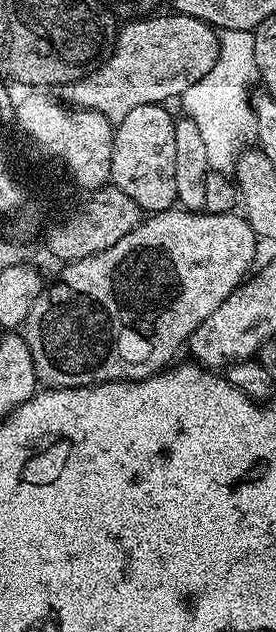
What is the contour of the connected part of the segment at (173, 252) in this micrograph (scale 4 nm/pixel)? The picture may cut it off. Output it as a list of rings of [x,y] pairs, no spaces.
[[[173,207],[164,210],[163,213],[149,216],[140,228],[130,231],[128,237],[123,237],[118,244],[110,247],[106,252],[86,259],[67,262],[61,268],[64,270],[60,273],[60,281],[54,282],[53,285],[51,282],[45,288],[34,303],[34,307],[30,307],[30,315],[24,320],[22,326],[22,336],[30,347],[30,355],[34,359],[37,382],[57,389],[77,389],[83,385],[101,385],[103,381],[142,381],[146,377],[152,377],[155,373],[161,372],[165,367],[171,366],[174,361],[172,356],[179,349],[183,350],[187,346],[191,333],[199,325],[206,323],[206,318],[214,315],[214,311],[218,311],[218,307],[222,307],[222,303],[249,276],[250,270],[253,268],[252,260],[256,257],[256,244],[258,244],[256,232],[250,227],[247,217],[239,212],[192,212]]]

